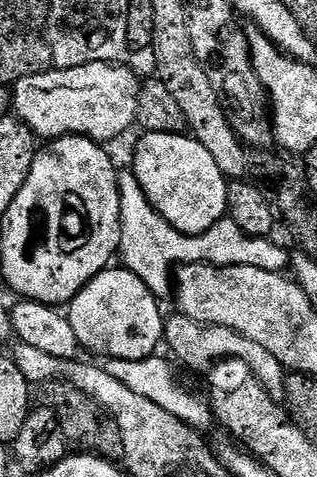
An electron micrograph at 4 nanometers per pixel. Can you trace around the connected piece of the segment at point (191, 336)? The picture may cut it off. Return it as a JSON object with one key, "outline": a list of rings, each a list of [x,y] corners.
{"outline":[[[175,315],[175,318],[168,320],[165,325],[165,345],[175,352],[176,362],[184,361],[187,365],[192,365],[195,369],[207,369],[211,361],[222,363],[227,358],[243,360],[251,369],[260,384],[264,386],[272,395],[279,395],[285,389],[285,370],[282,363],[261,343],[253,343],[253,339],[245,339],[237,331],[229,331],[229,327],[217,327],[216,325],[202,325],[199,321],[194,321],[182,315]]]}

